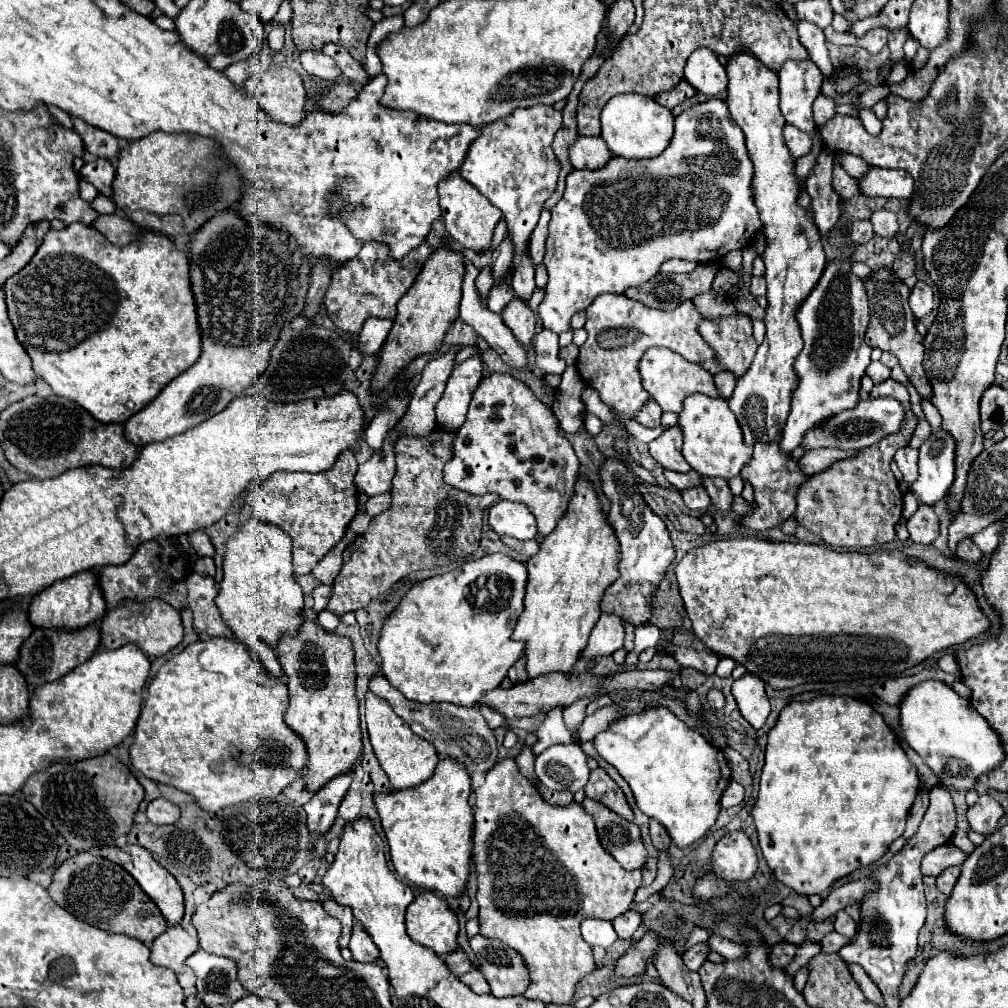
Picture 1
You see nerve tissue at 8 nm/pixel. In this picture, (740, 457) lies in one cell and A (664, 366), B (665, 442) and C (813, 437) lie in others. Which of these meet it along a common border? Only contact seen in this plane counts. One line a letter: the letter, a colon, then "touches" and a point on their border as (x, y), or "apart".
A: touches (695, 394)
B: touches (681, 447)
C: apart

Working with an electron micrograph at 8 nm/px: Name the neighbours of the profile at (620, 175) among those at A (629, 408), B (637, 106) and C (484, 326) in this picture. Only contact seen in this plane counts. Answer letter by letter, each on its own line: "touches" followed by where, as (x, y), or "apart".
A: touches (603, 294)
B: touches (655, 155)
C: apart

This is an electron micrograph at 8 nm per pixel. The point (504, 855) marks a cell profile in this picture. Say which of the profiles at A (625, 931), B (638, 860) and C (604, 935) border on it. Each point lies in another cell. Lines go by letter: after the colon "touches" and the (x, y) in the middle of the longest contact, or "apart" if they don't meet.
A: touches (621, 913)
B: touches (602, 845)
C: touches (583, 921)

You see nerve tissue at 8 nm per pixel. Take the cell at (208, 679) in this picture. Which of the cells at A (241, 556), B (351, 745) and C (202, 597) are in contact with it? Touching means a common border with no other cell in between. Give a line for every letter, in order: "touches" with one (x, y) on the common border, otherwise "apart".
A: touches (247, 646)
B: touches (292, 729)
C: touches (217, 636)

